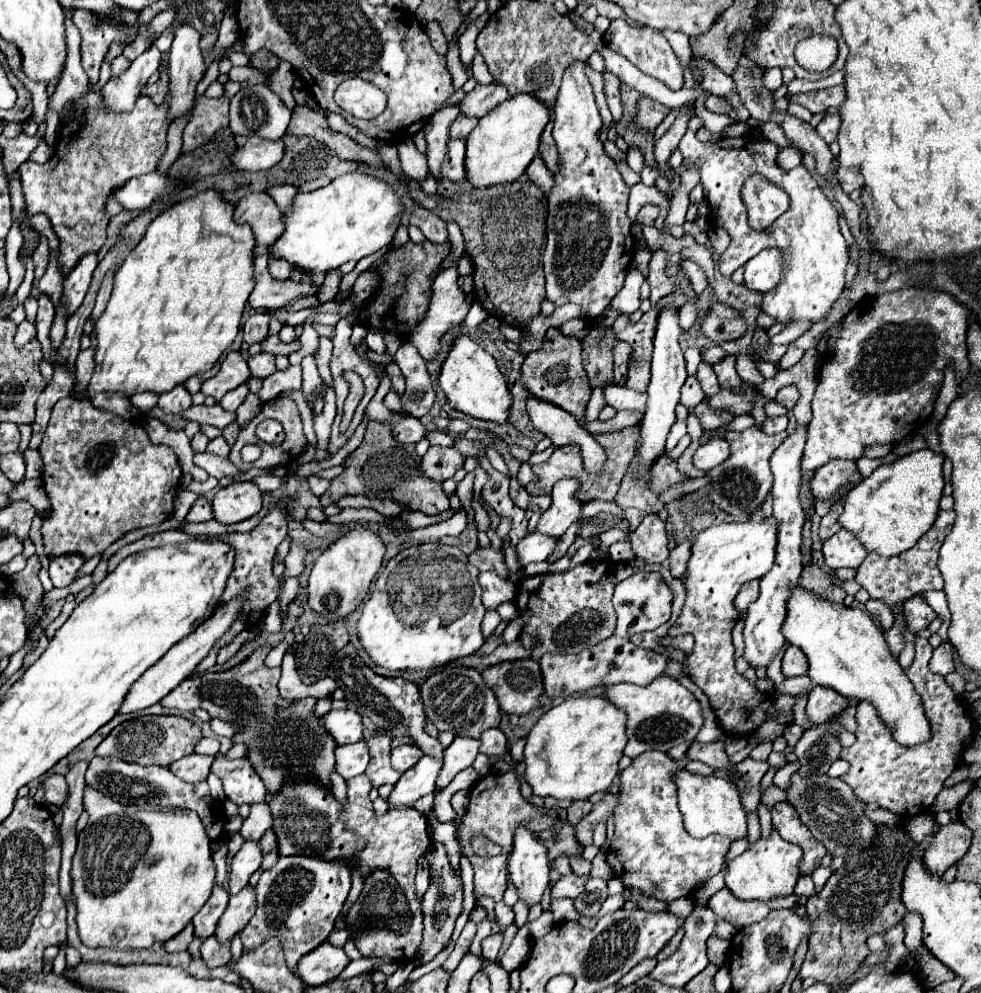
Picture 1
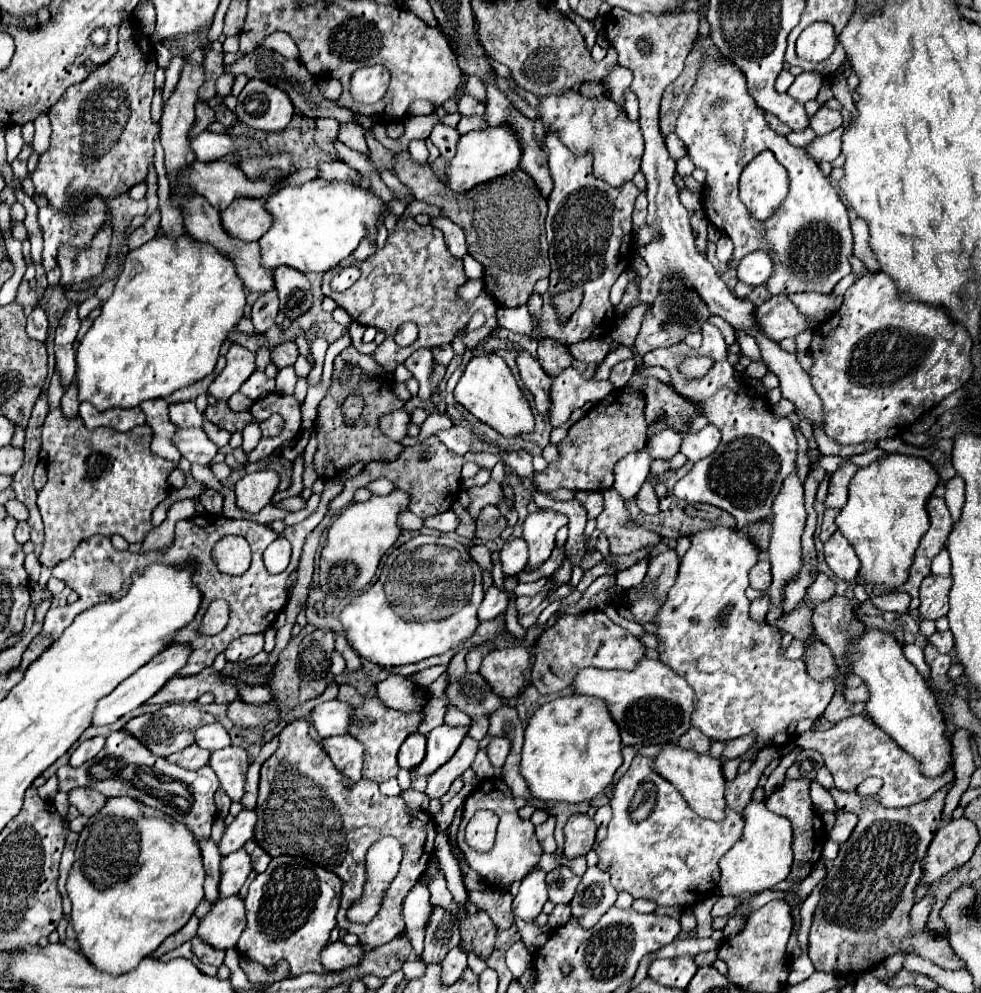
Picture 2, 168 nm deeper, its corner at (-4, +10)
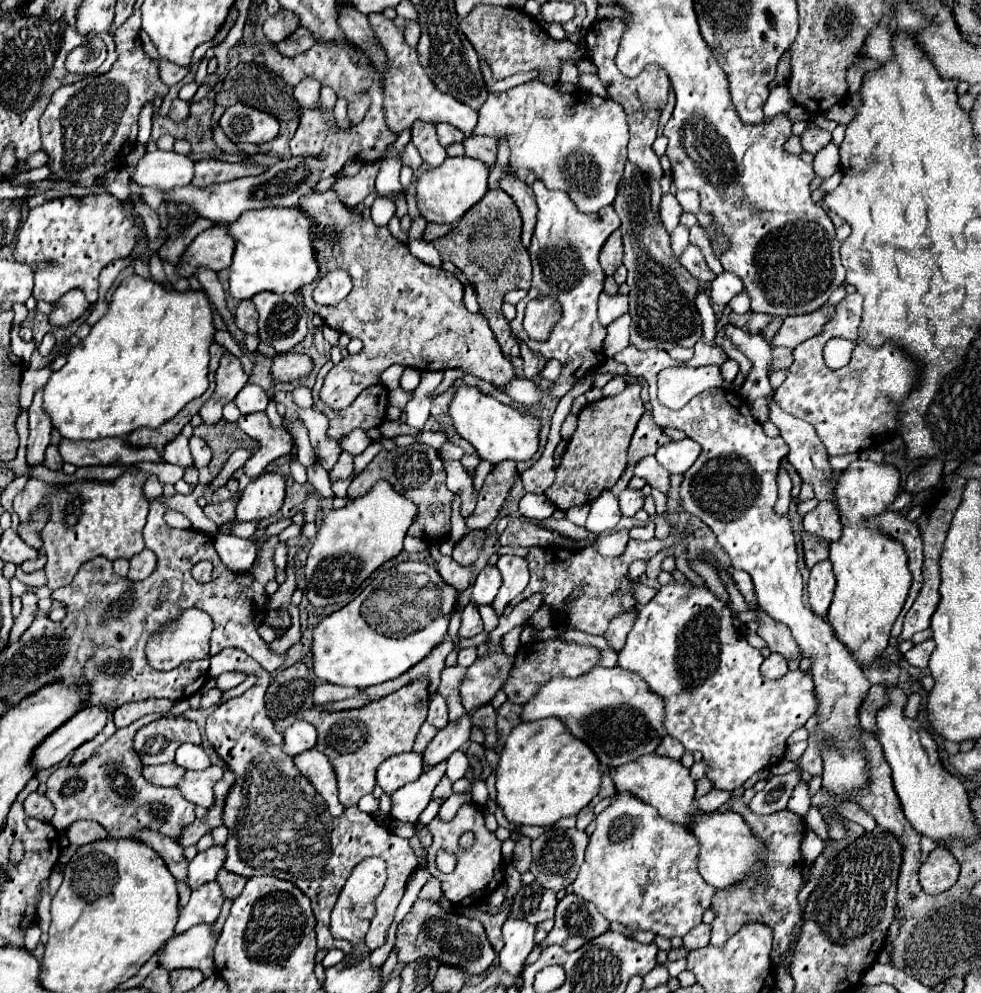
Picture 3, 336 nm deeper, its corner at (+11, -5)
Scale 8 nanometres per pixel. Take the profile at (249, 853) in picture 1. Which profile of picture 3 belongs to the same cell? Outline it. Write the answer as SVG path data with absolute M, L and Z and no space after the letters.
M206 883L204 887L192 891L188 905L180 909L180 919L176 923L174 935L180 935L200 923L214 923L216 917L220 915L222 903L224 903L224 895L218 883Z

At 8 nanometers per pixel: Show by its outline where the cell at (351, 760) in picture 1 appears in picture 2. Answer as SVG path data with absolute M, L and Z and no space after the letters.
M331 736L325 742L325 752L329 754L331 762L345 772L353 782L361 778L361 768L363 768L363 742L359 742L353 736Z

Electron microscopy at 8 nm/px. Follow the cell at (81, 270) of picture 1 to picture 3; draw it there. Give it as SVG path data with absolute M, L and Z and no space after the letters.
M42 391L34 395L34 403L28 409L28 417L30 417L30 439L28 439L26 461L28 467L34 469L38 465L44 465L44 453L46 447L50 445L50 431L52 431L52 423L42 409Z

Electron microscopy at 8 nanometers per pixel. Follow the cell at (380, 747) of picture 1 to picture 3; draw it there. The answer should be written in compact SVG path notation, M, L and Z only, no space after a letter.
M424 677L362 709L348 709L340 713L322 713L316 709L308 709L296 715L298 719L304 719L316 727L316 749L328 755L328 761L332 763L338 781L340 803L344 807L356 805L362 795L372 793L376 785L376 767L384 759L412 751L418 729L426 721L428 701L428 677Z

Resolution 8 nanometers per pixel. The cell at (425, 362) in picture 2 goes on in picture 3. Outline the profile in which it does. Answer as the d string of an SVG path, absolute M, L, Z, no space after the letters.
M392 365L392 367L388 367L386 371L382 371L382 375L380 375L380 383L384 385L384 387L388 387L388 389L396 389L400 383L400 375L402 375L402 371L404 371L404 367L400 367L400 365Z

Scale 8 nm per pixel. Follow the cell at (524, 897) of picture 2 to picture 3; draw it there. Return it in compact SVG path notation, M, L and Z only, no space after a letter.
M508 917L502 927L504 949L500 951L498 961L500 961L500 967L504 967L504 971L508 971L514 977L522 973L526 957L536 945L534 931L536 927L532 927L530 923L524 923L524 919L512 919L512 917Z

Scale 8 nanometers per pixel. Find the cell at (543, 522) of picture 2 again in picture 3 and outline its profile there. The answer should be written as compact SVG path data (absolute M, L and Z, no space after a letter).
M506 555L498 559L500 575L502 575L502 587L496 595L496 599L492 601L492 609L496 611L496 615L500 617L506 609L506 605L526 589L528 585L528 563L524 557L514 557L514 555Z

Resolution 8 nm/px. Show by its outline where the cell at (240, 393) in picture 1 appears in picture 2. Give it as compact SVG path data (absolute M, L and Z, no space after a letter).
M253 372L247 378L247 382L243 382L243 386L239 388L239 392L251 400L259 400L273 390L275 390L275 380L269 380L263 372Z

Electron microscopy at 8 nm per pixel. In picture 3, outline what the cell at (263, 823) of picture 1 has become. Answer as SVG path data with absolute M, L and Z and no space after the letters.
M210 847L202 853L198 853L190 865L188 865L188 887L198 889L204 883L210 883L216 879L218 869L224 865L226 851L224 847Z

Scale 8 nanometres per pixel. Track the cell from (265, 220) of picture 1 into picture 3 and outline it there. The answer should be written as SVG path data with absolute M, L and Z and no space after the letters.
M214 225L202 231L188 245L188 249L180 257L180 267L176 269L176 273L178 277L194 277L198 267L220 273L222 269L230 267L232 251L234 243L232 237L228 237L226 225Z

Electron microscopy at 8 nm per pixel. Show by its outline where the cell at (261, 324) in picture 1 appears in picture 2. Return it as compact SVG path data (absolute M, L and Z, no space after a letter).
M271 290L271 292L261 294L257 298L257 302L253 304L253 314L251 314L255 332L257 334L267 332L275 324L277 312L279 312L279 296L277 296L277 292Z

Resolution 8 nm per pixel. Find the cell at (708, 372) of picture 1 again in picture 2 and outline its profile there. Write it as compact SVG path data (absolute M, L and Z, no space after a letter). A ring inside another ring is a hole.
M705 322L701 327L703 344L697 350L691 350L685 342L669 348L659 348L643 356L647 366L661 366L671 372L671 386L679 390L685 398L699 404L699 410L715 424L721 434L723 442L719 448L699 460L693 470L681 478L673 494L687 502L705 502L715 504L717 508L727 510L735 516L737 528L745 524L757 522L771 514L771 502L781 488L781 482L787 474L795 472L795 450L797 440L793 432L793 424L787 418L773 418L767 410L763 398L751 396L741 388L741 384L733 376L733 366L727 360L727 344L713 324ZM689 356L707 356L713 360L713 368L705 378L685 378L679 372L679 364ZM721 398L729 398L721 404ZM739 398L739 400L737 400Z

